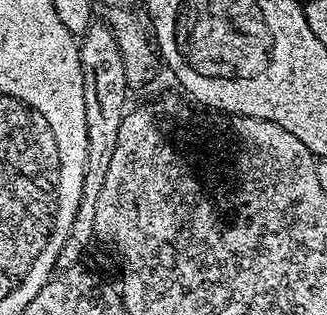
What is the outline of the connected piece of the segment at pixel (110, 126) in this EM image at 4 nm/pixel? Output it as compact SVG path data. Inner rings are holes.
M95 22L83 33L79 44L79 61L83 75L85 90L85 130L87 131L87 161L85 162L85 178L81 190L81 202L75 211L73 226L61 246L61 254L55 263L59 272L76 267L79 260L87 252L91 240L96 239L95 215L97 214L97 197L101 195L101 182L105 182L105 174L109 171L109 162L113 158L113 146L117 146L117 134L121 130L121 122L128 107L127 79L125 66L121 62L119 47L115 36L106 23Z

